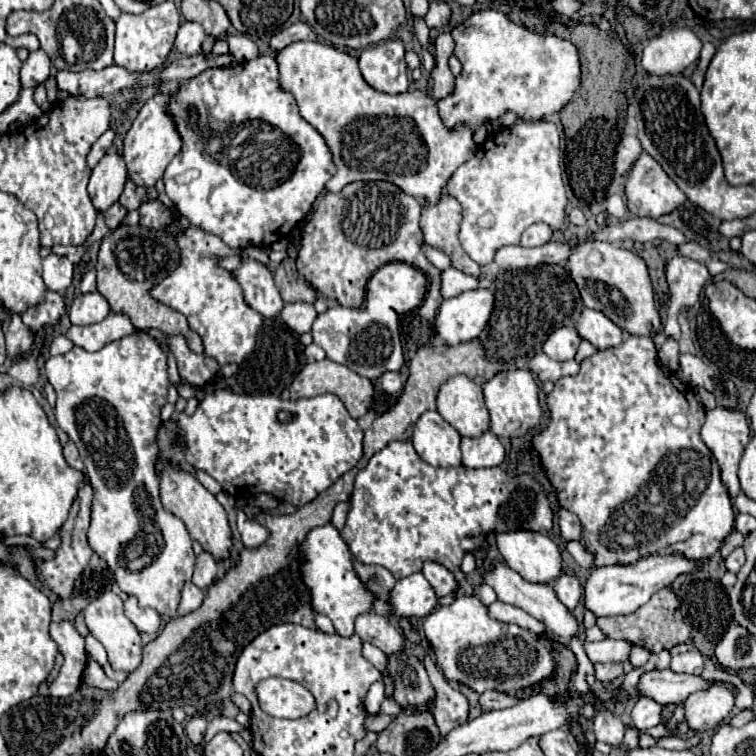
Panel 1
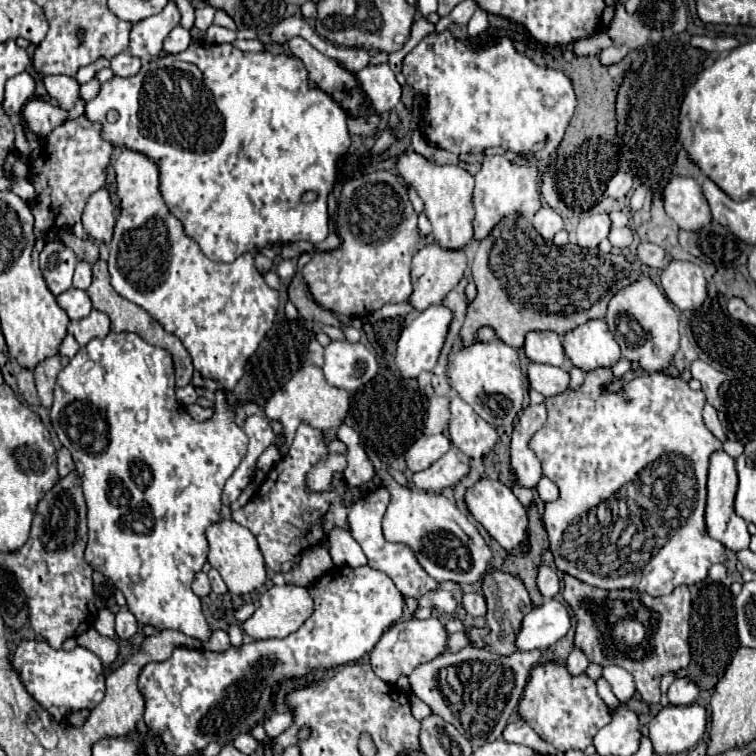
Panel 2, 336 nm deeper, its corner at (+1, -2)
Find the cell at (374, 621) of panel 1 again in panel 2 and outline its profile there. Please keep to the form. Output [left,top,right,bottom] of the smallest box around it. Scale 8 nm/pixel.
[409,646,545,748]

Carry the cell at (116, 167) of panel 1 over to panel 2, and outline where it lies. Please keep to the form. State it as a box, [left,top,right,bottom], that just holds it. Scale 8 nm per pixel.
[83,188,115,242]

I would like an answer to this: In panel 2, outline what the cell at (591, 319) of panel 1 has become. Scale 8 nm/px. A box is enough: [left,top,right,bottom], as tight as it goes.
[563,320,621,372]

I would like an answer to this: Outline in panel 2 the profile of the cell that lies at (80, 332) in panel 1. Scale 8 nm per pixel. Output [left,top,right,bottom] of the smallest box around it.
[69,310,111,346]

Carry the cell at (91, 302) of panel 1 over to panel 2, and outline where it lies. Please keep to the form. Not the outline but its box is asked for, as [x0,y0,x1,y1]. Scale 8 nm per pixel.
[57,288,91,320]

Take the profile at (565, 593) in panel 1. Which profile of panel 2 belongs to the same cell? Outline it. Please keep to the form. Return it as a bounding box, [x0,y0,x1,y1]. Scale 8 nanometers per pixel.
[537,566,561,598]

